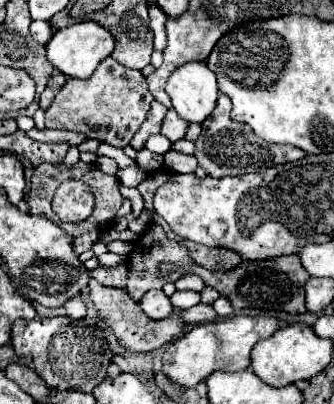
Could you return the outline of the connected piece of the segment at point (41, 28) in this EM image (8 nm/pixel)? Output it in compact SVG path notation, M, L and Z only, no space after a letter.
M35 20L31 22L31 36L39 42L39 44L47 44L51 40L51 26L45 20Z

